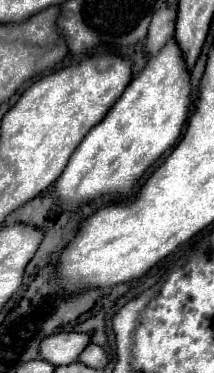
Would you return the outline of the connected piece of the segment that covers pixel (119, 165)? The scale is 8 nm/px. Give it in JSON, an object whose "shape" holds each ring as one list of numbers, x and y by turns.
{"shape":[[170,40,158,56,148,60,146,68,126,86,124,94,118,98,118,102,110,108,106,118,94,126,86,138,80,142,80,146,74,150,74,154,68,160,68,166,60,174,60,178,52,184,50,194,56,196,60,210,76,212,80,206,96,200,98,196,118,196,126,198,134,192,138,180,142,174,176,142,180,136,182,124,188,116,190,106,190,72,186,72,180,48,174,40]]}

